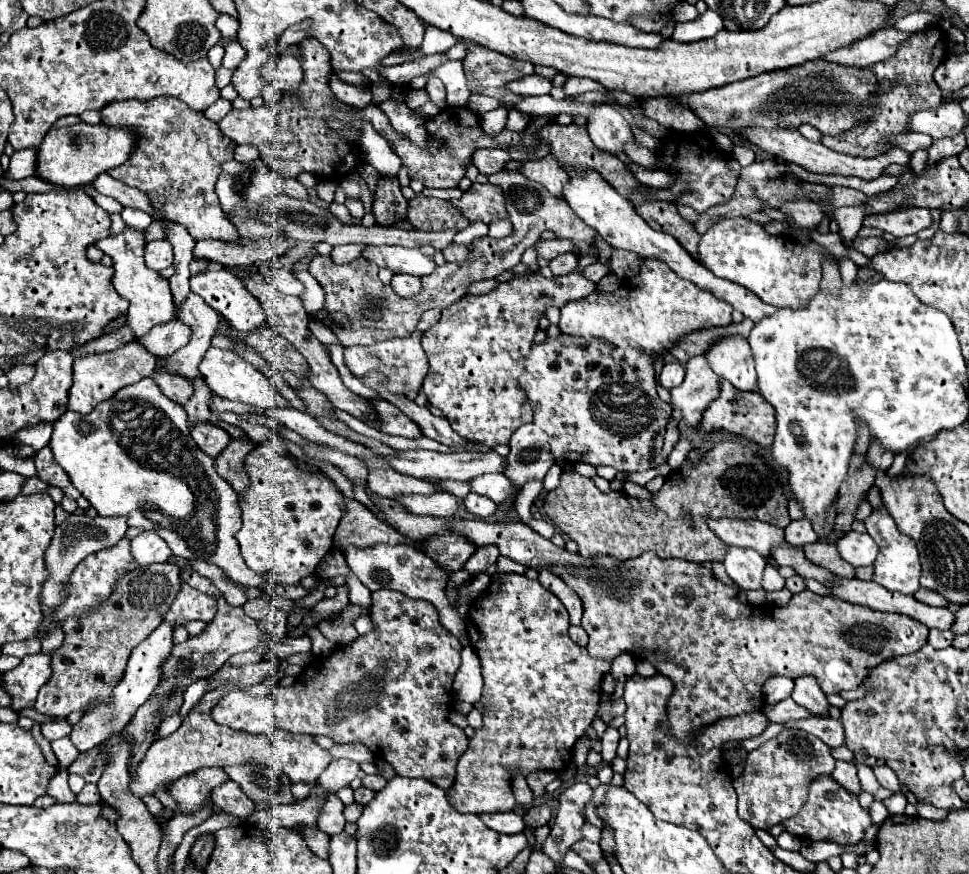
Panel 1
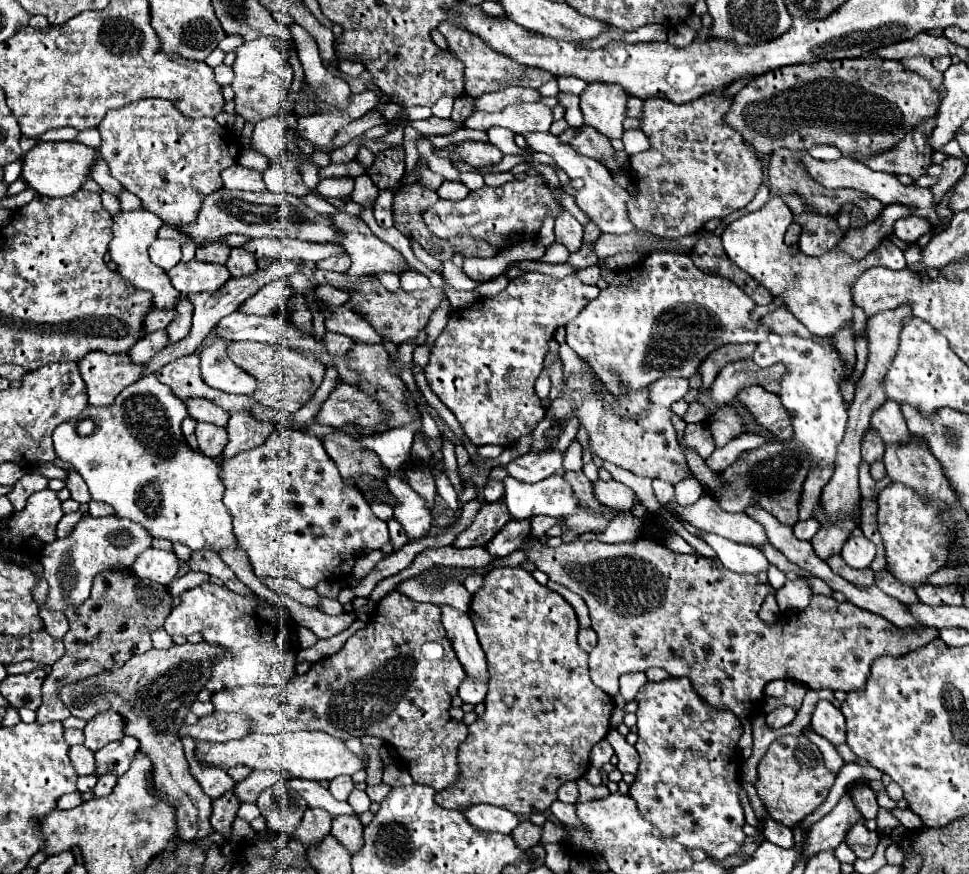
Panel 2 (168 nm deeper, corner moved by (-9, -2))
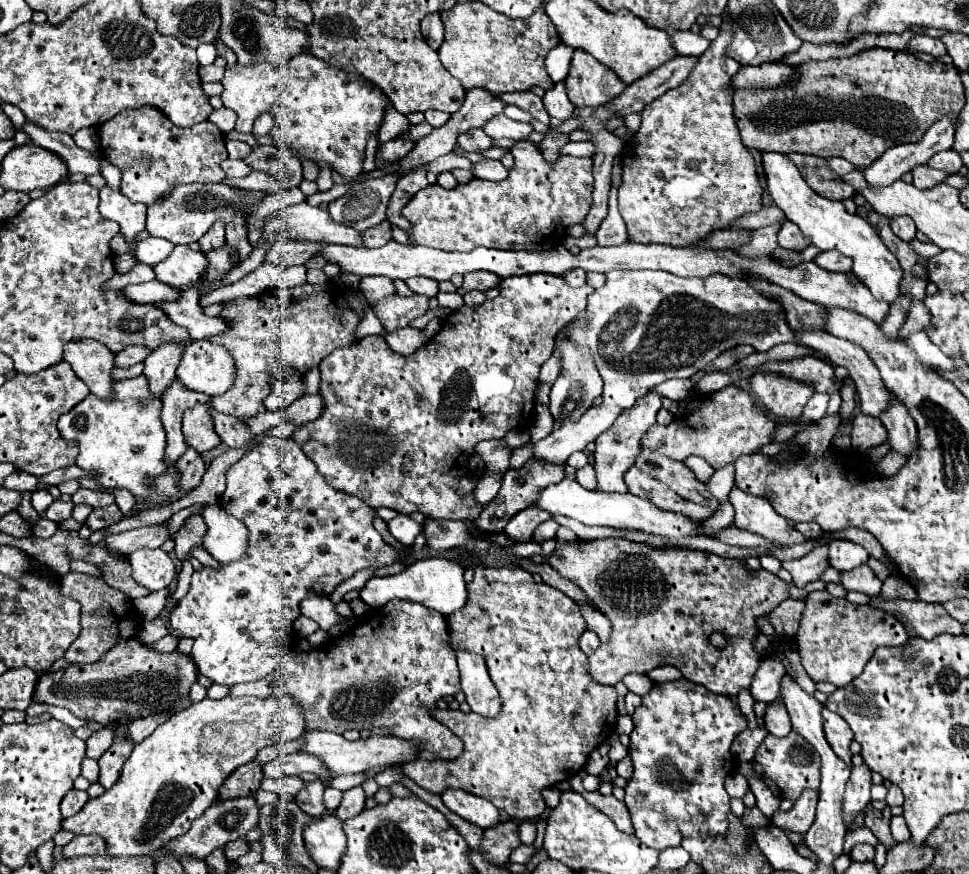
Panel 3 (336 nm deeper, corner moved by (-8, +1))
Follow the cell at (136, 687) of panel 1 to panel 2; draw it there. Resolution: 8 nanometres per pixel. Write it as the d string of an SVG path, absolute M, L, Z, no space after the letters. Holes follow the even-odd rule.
M98 712L98 716L86 724L84 736L84 746L96 752L108 742L124 736L124 718L118 712Z

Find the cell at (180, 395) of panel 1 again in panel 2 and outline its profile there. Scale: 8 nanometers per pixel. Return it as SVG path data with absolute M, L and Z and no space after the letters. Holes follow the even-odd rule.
M192 398L192 400L186 400L186 406L188 406L188 414L198 422L212 422L212 424L218 424L218 426L228 424L230 416L222 408L212 404L210 400Z

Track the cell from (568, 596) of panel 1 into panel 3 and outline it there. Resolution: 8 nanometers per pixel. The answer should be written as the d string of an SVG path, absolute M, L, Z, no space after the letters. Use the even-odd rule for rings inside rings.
M581 605L581 613L583 613L585 621L587 621L587 629L597 633L601 643L607 643L609 637L611 637L611 623L609 623L609 619L603 613L599 613L597 609L589 607L589 605Z

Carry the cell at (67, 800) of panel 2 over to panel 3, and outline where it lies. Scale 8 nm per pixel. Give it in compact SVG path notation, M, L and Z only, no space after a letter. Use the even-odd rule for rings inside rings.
M71 789L71 791L63 797L63 801L61 801L61 817L63 817L63 819L67 819L67 817L71 817L71 815L79 813L87 801L89 801L87 791Z

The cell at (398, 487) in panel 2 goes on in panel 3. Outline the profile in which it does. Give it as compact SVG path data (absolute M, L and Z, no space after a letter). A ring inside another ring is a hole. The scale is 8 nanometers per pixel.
M397 515L395 519L387 521L387 529L395 541L399 541L403 547L411 547L415 537L421 533L421 525L415 523L409 515Z

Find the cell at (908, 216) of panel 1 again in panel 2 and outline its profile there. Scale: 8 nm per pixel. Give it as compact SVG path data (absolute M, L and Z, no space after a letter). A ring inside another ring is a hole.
M912 214L912 216L906 216L906 218L900 218L900 220L896 220L896 224L894 224L894 234L900 238L900 240L904 240L904 242L916 242L920 236L924 236L924 234L930 234L932 232L932 224L930 224L930 220L924 220L924 218L920 218L920 216L916 216L916 214Z

